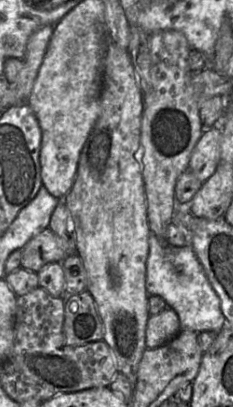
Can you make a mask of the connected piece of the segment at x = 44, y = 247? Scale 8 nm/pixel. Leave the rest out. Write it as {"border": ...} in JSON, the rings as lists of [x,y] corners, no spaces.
{"border":[[[45,229],[21,249],[21,267],[38,273],[50,263],[62,262],[67,255],[62,239]]]}

